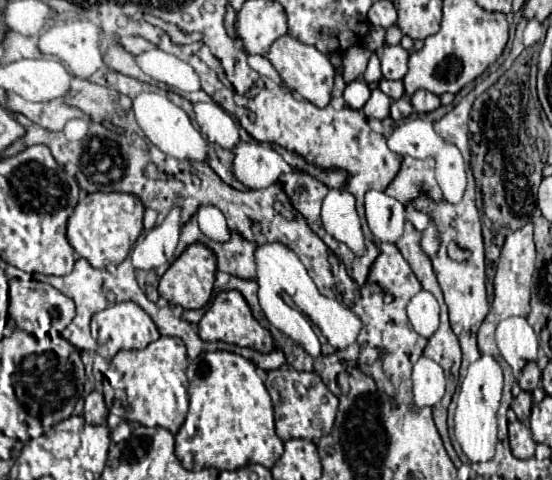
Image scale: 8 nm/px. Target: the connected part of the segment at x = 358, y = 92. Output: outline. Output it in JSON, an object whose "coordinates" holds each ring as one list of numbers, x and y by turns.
{"coordinates":[[352,81,346,85,344,89,344,101,348,107,352,109,362,109,364,103,368,101,370,97,370,89,366,83,360,83,360,81]]}

